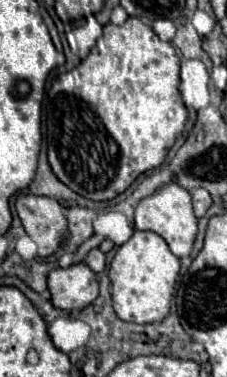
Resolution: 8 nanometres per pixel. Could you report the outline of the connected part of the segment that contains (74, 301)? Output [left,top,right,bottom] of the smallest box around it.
[48,263,98,311]

